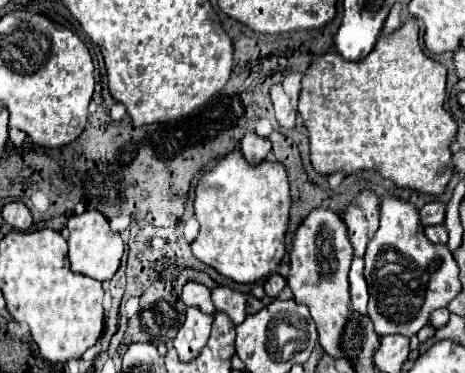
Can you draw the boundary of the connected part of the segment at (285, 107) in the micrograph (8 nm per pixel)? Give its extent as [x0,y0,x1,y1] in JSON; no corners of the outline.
[271,84,297,130]

